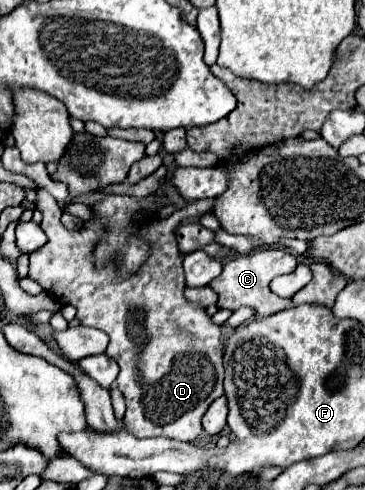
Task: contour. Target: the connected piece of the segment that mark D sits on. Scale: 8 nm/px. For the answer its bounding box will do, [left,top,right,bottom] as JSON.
[30,189,224,441]

